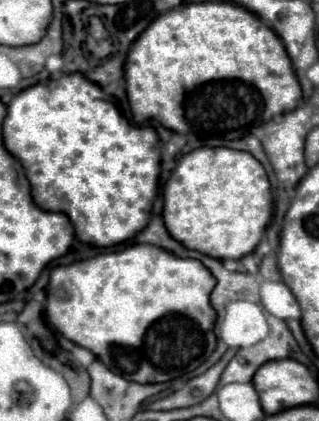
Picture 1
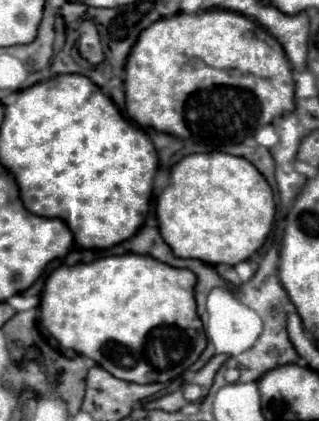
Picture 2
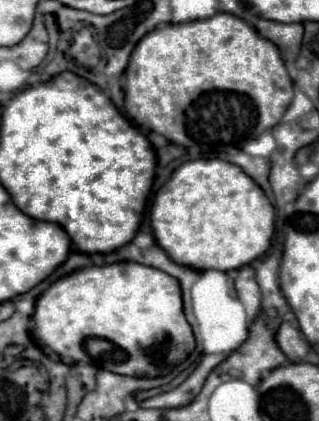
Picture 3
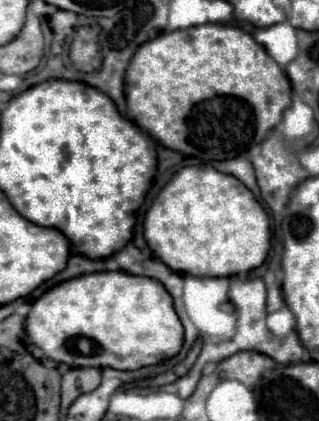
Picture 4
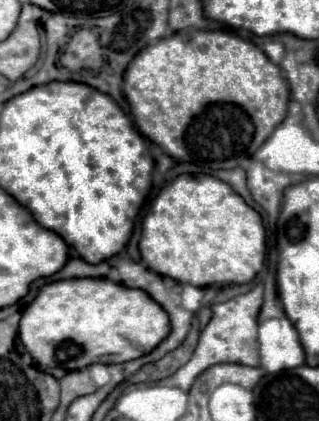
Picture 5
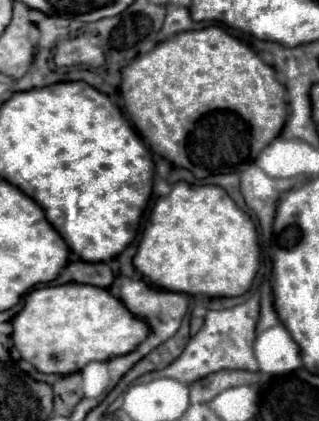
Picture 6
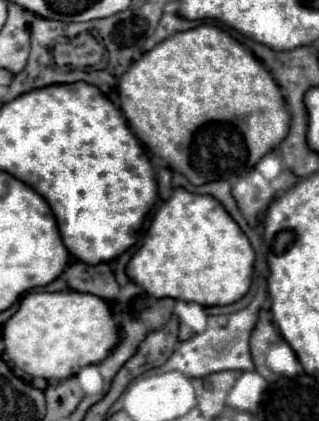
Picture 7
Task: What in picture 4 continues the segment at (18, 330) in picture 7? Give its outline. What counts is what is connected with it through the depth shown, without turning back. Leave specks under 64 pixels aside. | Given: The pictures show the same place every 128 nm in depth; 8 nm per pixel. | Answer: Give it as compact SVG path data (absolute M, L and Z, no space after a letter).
M126 272L82 274L54 286L32 304L24 328L30 342L36 344L46 358L68 364L72 368L98 366L116 370L136 370L148 364L158 364L160 360L178 354L184 338L184 328L174 312L172 298L164 290L164 286L152 278L132 276Z

